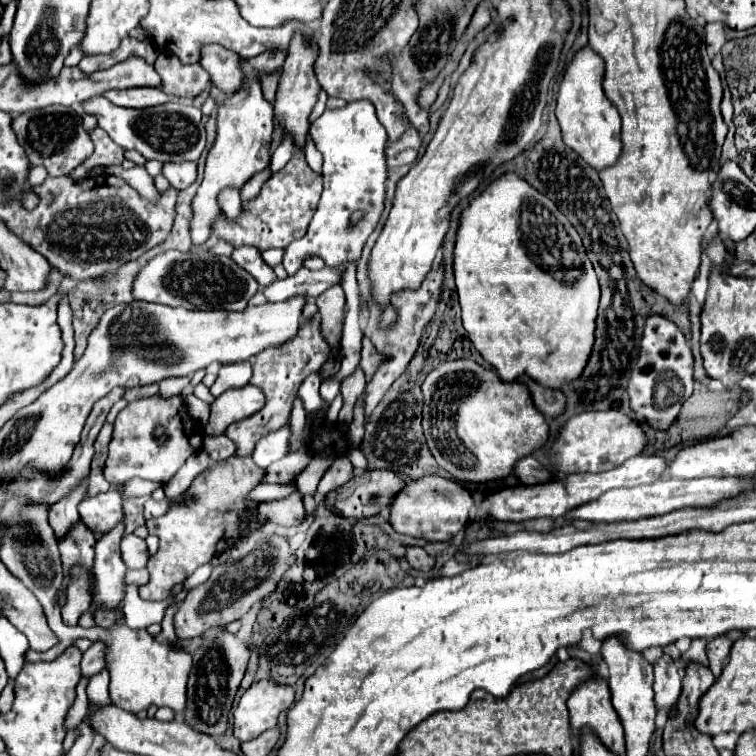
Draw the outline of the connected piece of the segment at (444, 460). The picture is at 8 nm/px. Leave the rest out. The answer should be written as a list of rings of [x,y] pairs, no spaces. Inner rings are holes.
[[[469,359],[449,361],[435,367],[423,383],[423,433],[431,455],[453,479],[463,483],[491,483],[503,481],[513,475],[515,463],[537,449],[541,449],[549,439],[549,425],[545,417],[535,409],[533,399],[525,383],[503,383],[493,369],[485,369]]]

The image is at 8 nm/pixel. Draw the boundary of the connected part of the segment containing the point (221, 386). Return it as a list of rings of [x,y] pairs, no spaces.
[[[249,361],[223,365],[217,381],[211,387],[211,393],[215,397],[219,397],[227,389],[243,387],[249,383],[252,373],[252,366]]]

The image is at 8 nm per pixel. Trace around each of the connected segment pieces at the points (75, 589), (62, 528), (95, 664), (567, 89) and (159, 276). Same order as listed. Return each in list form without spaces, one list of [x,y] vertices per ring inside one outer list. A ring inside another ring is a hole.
[[[73,569],[71,571],[73,581],[67,589],[67,605],[63,607],[63,623],[65,625],[77,625],[79,617],[89,611],[91,607],[91,595],[89,595],[89,573],[83,569]]]
[[[87,479],[65,499],[61,499],[59,503],[55,503],[49,511],[49,525],[57,537],[57,541],[65,539],[67,531],[71,531],[71,527],[77,523],[79,519],[79,511],[77,511],[77,505],[81,503],[83,499],[83,491],[85,491],[85,485],[87,485]]]
[[[93,641],[93,645],[83,653],[81,673],[85,677],[91,677],[105,667],[105,651],[107,651],[107,647],[103,641]]]
[[[591,47],[581,49],[565,71],[555,109],[565,145],[571,147],[595,171],[603,171],[615,165],[621,155],[621,117],[615,105],[605,97],[601,81],[603,61]]]
[[[165,251],[153,257],[137,275],[133,283],[135,299],[163,303],[171,307],[185,307],[185,309],[227,309],[239,311],[245,309],[249,299],[257,293],[257,281],[243,271],[231,257],[217,257],[209,253],[179,253],[179,251]]]

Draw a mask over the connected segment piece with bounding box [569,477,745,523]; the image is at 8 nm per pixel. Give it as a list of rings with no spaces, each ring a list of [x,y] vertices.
[[[659,479],[651,485],[639,485],[631,489],[611,489],[603,493],[599,499],[589,501],[569,513],[571,519],[591,521],[591,523],[613,523],[613,521],[633,521],[643,517],[655,517],[665,515],[669,511],[681,509],[681,507],[699,507],[699,505],[713,505],[719,499],[733,497],[745,489],[745,483],[739,479]]]

